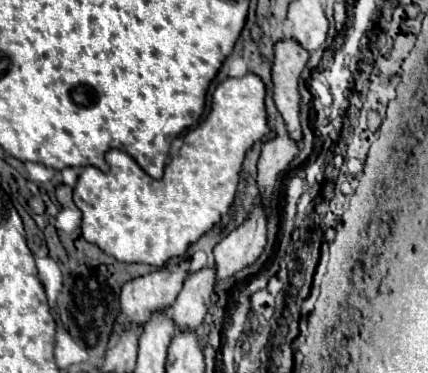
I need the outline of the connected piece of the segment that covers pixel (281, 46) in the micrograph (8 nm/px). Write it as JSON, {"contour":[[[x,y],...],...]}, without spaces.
{"contour":[[[284,37],[274,45],[274,65],[272,65],[272,83],[274,83],[274,103],[284,117],[286,131],[294,141],[302,139],[300,131],[300,95],[298,95],[298,77],[308,63],[308,51],[294,39]]]}

